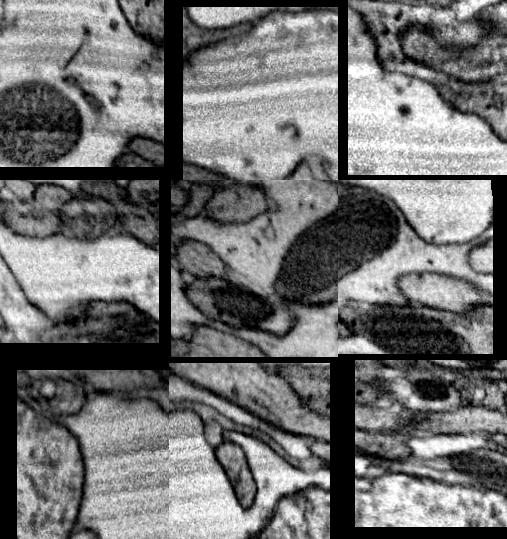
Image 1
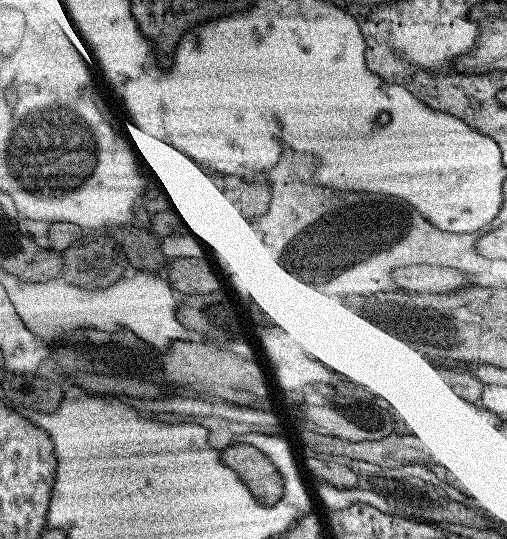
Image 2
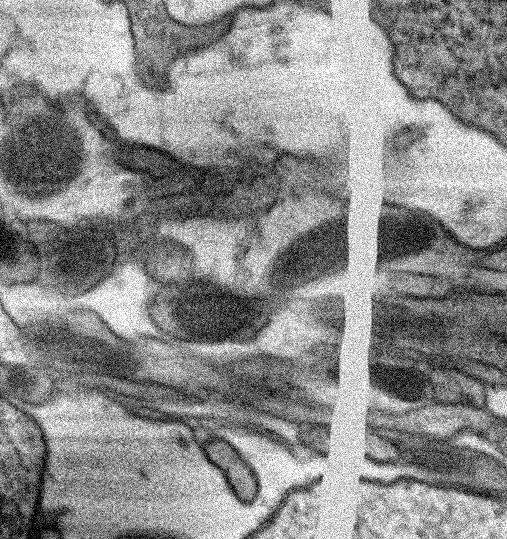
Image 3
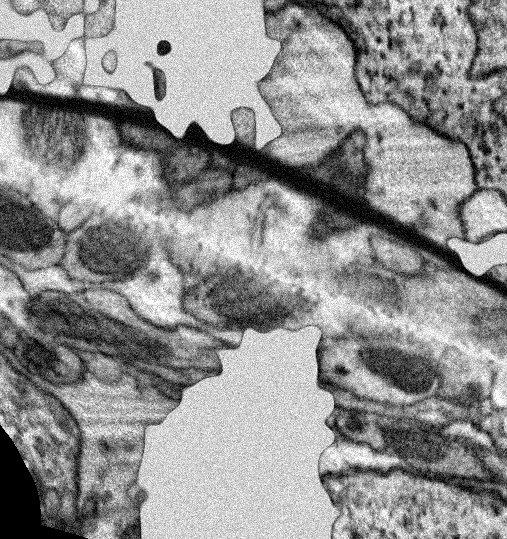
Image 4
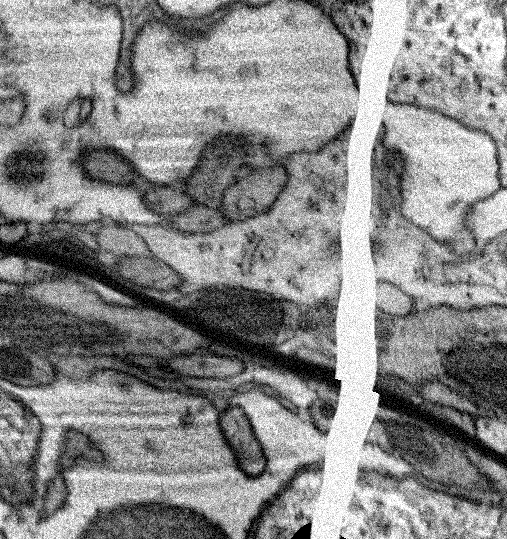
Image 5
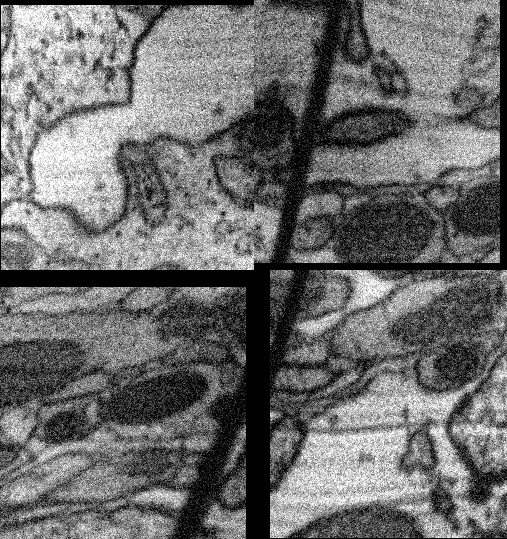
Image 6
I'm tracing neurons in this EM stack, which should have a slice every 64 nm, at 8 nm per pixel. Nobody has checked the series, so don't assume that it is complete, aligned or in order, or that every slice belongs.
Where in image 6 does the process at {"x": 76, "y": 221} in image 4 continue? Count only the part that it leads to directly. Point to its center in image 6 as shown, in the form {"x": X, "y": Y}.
{"x": 441, "y": 196}

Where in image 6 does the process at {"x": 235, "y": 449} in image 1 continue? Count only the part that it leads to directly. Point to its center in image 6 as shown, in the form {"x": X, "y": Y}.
{"x": 279, "y": 452}

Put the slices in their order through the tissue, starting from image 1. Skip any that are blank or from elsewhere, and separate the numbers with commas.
1, 2, 3, 4, 5, 6

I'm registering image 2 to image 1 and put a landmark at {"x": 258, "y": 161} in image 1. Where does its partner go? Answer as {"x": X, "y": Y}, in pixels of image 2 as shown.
{"x": 246, "y": 153}

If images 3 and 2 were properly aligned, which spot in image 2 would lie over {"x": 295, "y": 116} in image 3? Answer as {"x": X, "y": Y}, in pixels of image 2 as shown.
{"x": 307, "y": 108}

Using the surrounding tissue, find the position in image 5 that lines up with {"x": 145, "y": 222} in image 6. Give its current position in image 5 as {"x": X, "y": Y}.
{"x": 394, "y": 228}

